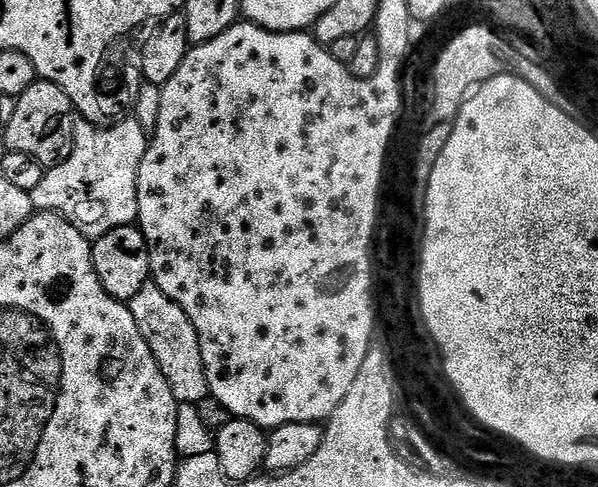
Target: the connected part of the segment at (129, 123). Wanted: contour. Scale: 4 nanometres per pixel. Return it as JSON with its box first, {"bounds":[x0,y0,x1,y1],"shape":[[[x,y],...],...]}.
{"bounds":[30,116,149,239],"shape":[[[77,116],[71,155],[66,161],[49,168],[38,188],[30,192],[33,208],[37,212],[52,211],[63,216],[89,239],[100,238],[118,227],[133,226],[138,213],[138,169],[145,157],[148,140],[149,136],[134,117],[126,117],[112,127],[96,127],[88,119]]]}

